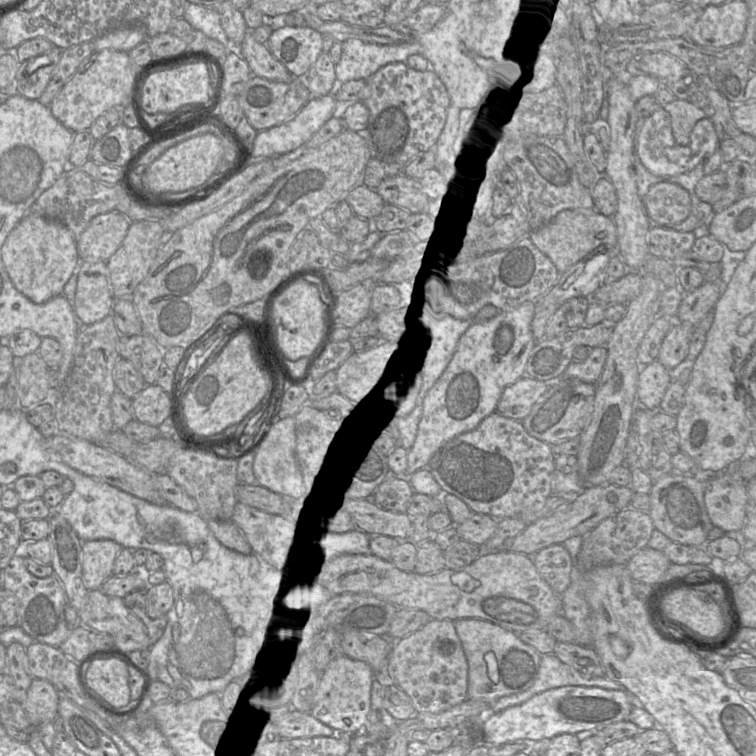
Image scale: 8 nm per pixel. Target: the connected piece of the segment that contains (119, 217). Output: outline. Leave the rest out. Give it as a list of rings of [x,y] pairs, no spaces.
[[[119,212],[95,216],[77,239],[80,263],[107,262],[121,246],[130,225],[130,220]]]

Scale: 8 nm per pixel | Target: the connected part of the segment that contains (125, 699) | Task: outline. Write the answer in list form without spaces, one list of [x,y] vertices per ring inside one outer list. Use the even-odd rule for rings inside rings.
[[[121,659],[95,660],[85,680],[89,690],[113,708],[124,707],[129,702],[129,670]]]

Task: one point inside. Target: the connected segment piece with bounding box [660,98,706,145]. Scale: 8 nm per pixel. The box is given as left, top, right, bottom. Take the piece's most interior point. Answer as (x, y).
(683, 115)

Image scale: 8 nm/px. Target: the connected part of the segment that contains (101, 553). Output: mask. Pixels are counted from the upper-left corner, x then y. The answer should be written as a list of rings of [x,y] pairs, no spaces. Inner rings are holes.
[[[110,539],[88,540],[82,546],[82,578],[86,588],[100,589],[113,575],[113,566],[122,546]]]

